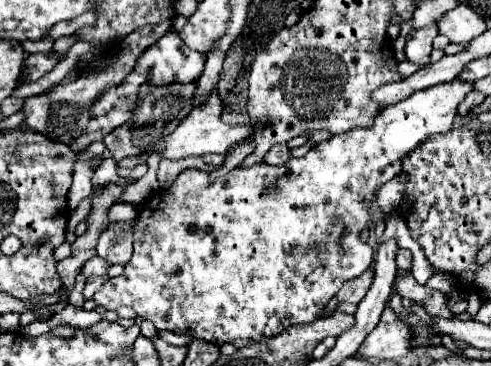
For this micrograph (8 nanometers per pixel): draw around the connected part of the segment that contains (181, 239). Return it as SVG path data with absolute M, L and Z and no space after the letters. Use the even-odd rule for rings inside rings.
M459 77L455 81L449 81L449 83L433 85L431 89L423 89L419 93L413 93L405 101L399 101L395 105L387 105L379 113L379 117L375 119L373 127L369 127L369 129L351 129L347 133L333 135L329 141L315 145L305 157L291 159L289 163L285 163L281 167L271 167L267 163L257 163L249 169L233 169L227 175L219 177L213 185L207 185L207 173L201 173L199 169L185 169L173 183L175 191L169 189L169 193L171 193L169 199L165 199L163 195L157 195L151 201L147 201L145 205L141 205L139 219L133 225L133 233L135 233L133 257L125 265L123 277L109 279L95 293L95 297L93 297L95 303L101 305L103 309L109 309L109 311L117 311L119 307L127 305L127 307L133 307L139 317L143 317L147 321L153 321L159 331L171 331L171 333L177 333L177 335L191 335L195 339L215 343L215 345L231 343L237 349L241 349L243 345L249 345L251 341L263 341L265 337L273 337L275 333L283 333L283 329L289 329L291 325L301 325L301 323L315 321L319 311L329 303L329 299L333 295L337 295L337 291L341 289L341 285L345 281L359 277L363 271L367 271L371 267L371 261L373 261L371 247L359 239L359 233L365 227L371 225L371 213L369 213L369 209L365 209L365 203L373 203L375 189L379 189L379 185L387 183L389 179L393 179L399 173L401 159L407 153L411 153L411 149L421 145L427 137L431 137L435 133L447 133L453 127L457 107L465 99L465 95L471 93L471 91L473 91L473 83L459 81Z

